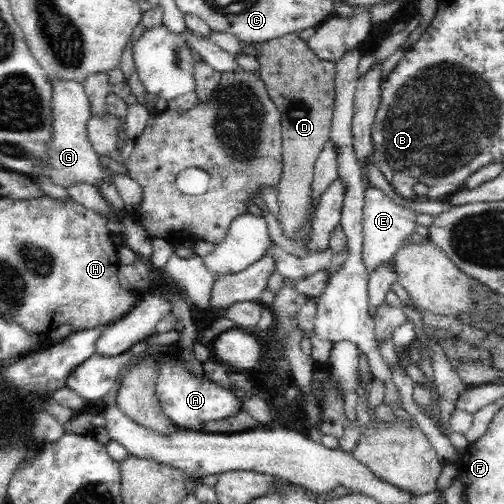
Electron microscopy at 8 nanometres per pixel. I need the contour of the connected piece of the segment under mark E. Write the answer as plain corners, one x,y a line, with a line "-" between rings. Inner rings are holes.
372,185
365,190
365,204
363,207
363,251
362,256
368,272
379,268
383,262
394,259
398,250
410,242
411,235
415,232
416,217
418,213
397,205
392,199

